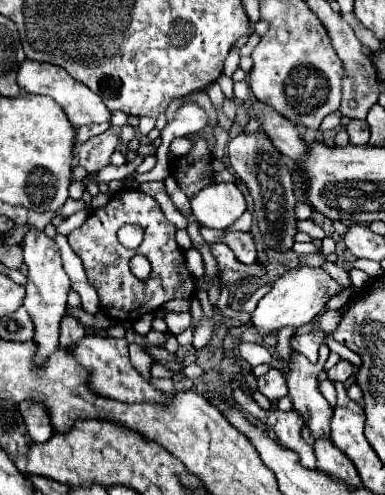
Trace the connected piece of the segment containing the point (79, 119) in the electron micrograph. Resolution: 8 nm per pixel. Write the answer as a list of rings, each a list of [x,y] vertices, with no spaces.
[[[25,60],[21,66],[19,66],[19,72],[17,72],[17,84],[23,92],[27,94],[45,94],[45,96],[51,96],[59,106],[61,110],[65,112],[67,120],[79,128],[79,126],[85,126],[85,124],[95,124],[95,122],[109,122],[111,120],[111,110],[103,104],[103,100],[91,92],[85,84],[77,82],[75,78],[71,78],[61,66],[53,66],[49,62],[33,62],[33,60]]]

